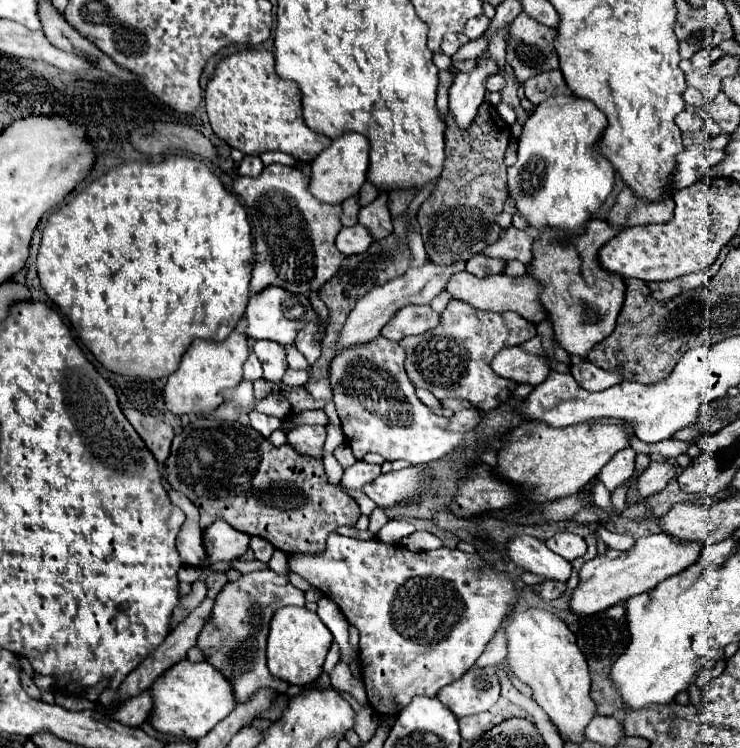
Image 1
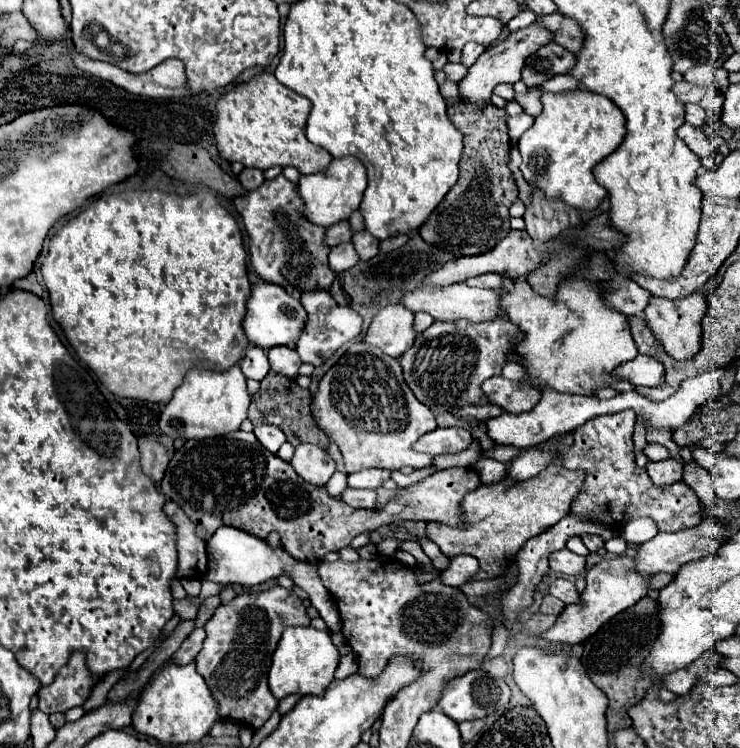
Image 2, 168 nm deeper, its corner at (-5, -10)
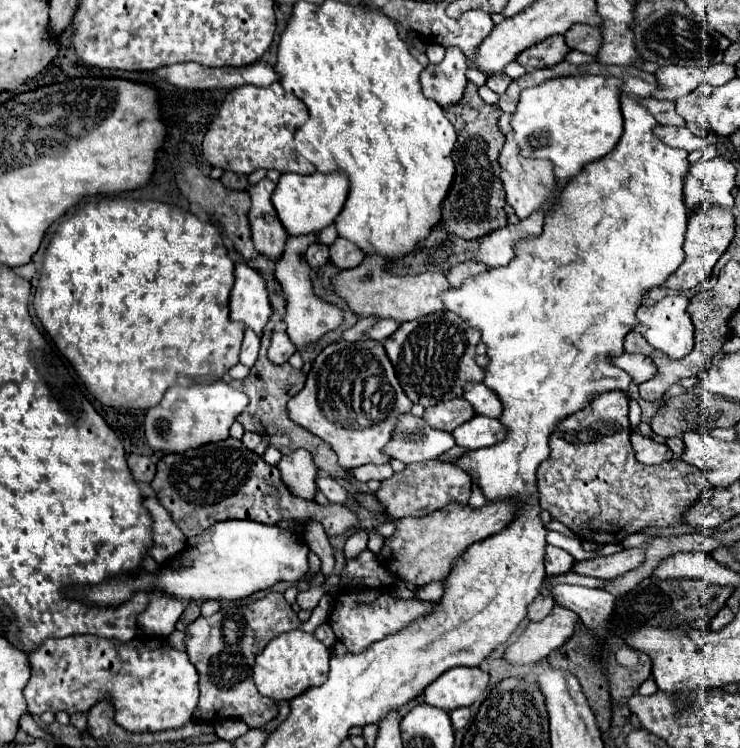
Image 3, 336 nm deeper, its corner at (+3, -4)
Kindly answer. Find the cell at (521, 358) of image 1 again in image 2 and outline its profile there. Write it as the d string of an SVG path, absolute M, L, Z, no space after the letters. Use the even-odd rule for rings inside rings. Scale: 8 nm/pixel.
M497 375L493 379L487 379L485 383L481 383L481 391L489 399L489 403L501 407L507 413L529 411L541 399L541 395L535 389L531 389L527 385L521 385L519 381L503 379L501 375Z

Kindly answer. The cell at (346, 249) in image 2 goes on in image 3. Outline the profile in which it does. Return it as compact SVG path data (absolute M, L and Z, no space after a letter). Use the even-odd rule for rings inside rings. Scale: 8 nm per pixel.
M313 243L309 245L309 249L305 251L305 259L311 267L321 267L329 261L329 245L325 243Z

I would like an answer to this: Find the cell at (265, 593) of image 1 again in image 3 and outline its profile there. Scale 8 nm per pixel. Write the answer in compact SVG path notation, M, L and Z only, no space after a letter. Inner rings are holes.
M271 591L263 599L249 603L243 613L227 613L221 607L211 617L195 619L187 629L185 645L191 663L199 673L199 705L195 709L197 719L219 721L219 719L243 719L249 727L261 727L263 723L277 717L277 705L273 699L263 697L253 683L253 661L257 653L279 633L299 629L301 621L283 593Z

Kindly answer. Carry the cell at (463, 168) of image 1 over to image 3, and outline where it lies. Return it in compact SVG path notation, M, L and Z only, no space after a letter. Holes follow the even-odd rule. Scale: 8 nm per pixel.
M469 81L463 99L445 107L445 115L457 131L457 143L453 149L455 179L441 205L439 227L443 227L447 233L453 233L455 237L471 241L507 225L507 215L503 211L505 189L501 183L501 167L497 161L503 149L503 133L497 127L501 109L497 105L485 103L477 93L477 85Z

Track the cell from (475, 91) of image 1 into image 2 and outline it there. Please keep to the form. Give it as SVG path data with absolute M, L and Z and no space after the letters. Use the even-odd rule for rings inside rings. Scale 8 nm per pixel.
M531 23L529 27L513 31L503 41L499 41L497 45L485 49L483 55L469 67L469 73L465 75L465 79L459 83L463 99L471 101L475 105L483 105L491 99L491 93L493 93L495 85L499 85L499 83L517 83L521 79L525 59L529 55L533 55L539 47L547 45L549 41L553 41L553 31L541 27L539 23Z

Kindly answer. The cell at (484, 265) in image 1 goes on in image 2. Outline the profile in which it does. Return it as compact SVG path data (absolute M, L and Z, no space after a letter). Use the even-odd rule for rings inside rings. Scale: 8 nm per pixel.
M485 273L485 275L477 275L473 279L465 281L469 287L481 287L481 289L499 289L503 283L503 277L497 273Z

